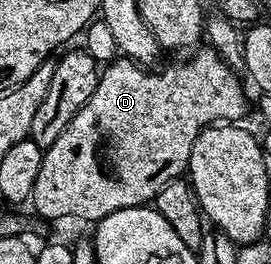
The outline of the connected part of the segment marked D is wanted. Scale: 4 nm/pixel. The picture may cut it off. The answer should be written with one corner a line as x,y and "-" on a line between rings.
204,49
189,56
194,58
166,70
157,68
150,72
124,56
108,63
100,71
97,87
87,104
63,128
63,136
44,151
31,206
45,218
86,218
90,224
96,224
116,210
152,203
168,182
182,177
188,171
191,148
201,131
214,124
240,123
249,106
239,74
216,50

